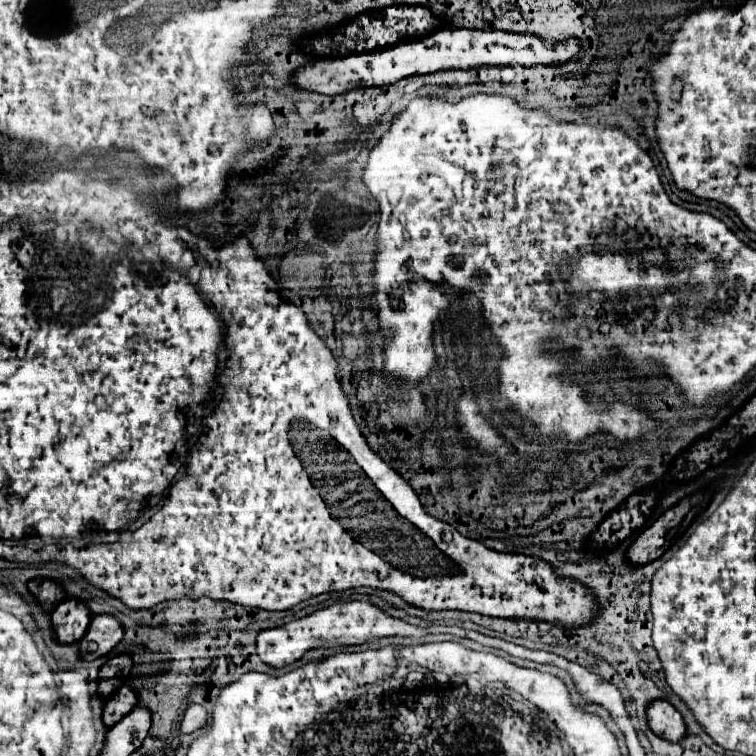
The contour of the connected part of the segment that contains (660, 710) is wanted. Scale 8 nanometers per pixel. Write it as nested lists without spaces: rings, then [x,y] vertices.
[[[652,701],[648,707],[648,725],[650,729],[666,741],[682,741],[686,737],[686,723],[676,707],[668,701]]]

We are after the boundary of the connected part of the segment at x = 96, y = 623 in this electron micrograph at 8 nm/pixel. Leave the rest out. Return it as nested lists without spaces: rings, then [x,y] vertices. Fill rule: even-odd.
[[[108,613],[94,615],[86,635],[80,639],[80,655],[86,659],[96,659],[100,655],[106,655],[122,641],[122,637],[124,637],[124,627],[114,615],[108,615]],[[90,643],[98,645],[94,653],[88,651]]]

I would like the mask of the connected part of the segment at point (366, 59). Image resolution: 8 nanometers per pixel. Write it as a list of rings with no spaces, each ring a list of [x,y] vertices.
[[[440,29],[424,39],[412,39],[394,47],[370,53],[354,53],[342,59],[326,59],[306,67],[300,67],[294,75],[294,83],[308,91],[324,95],[338,95],[354,87],[388,85],[408,75],[424,75],[440,69],[476,69],[484,65],[564,65],[570,59],[578,59],[584,53],[580,39],[564,37],[546,41],[538,35],[522,35],[508,31],[478,31],[478,29]]]

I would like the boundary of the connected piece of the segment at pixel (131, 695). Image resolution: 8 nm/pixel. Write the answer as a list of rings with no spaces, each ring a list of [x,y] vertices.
[[[124,683],[116,693],[112,693],[106,699],[106,705],[104,705],[104,723],[106,723],[106,727],[112,727],[114,723],[118,723],[136,705],[138,705],[136,691],[132,691],[132,687],[128,683]]]

